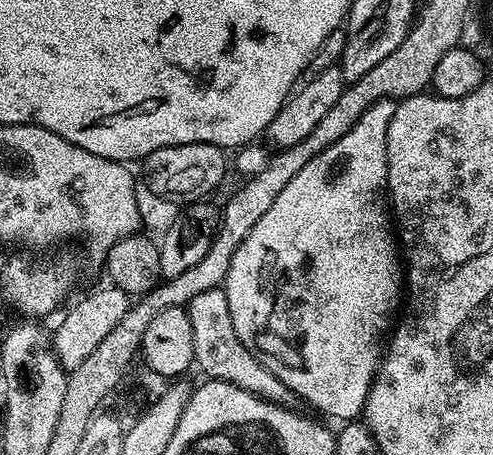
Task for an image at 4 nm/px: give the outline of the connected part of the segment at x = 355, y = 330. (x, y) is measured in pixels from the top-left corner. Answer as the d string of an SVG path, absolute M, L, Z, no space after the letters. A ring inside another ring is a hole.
M393 98L375 102L355 127L349 132L345 132L345 136L341 136L341 140L337 140L337 144L333 144L329 148L325 148L325 152L313 156L309 160L309 164L305 164L305 168L301 168L301 172L297 172L297 176L293 176L293 180L289 180L289 184L285 184L285 188L281 188L281 192L277 196L277 200L273 200L269 212L265 212L265 216L261 216L261 220L257 220L257 224L253 224L249 236L245 236L245 240L239 245L237 252L233 252L227 279L224 280L221 287L227 294L229 316L233 316L233 332L237 332L237 340L241 340L241 344L245 344L247 351L265 369L273 372L273 376L277 376L277 380L281 380L281 384L290 388L295 393L296 399L303 401L304 398L313 409L320 410L321 413L328 414L331 418L339 418L338 420L355 420L362 415L367 393L371 390L371 382L375 379L375 371L378 370L381 361L381 343L384 341L383 329L387 326L387 314L393 313L398 308L399 297L404 297L405 294L405 266L401 261L401 250L397 245L397 234L393 229L392 219L389 217L389 202L385 197L387 133L389 132L389 120L393 120L396 105L396 99Z

